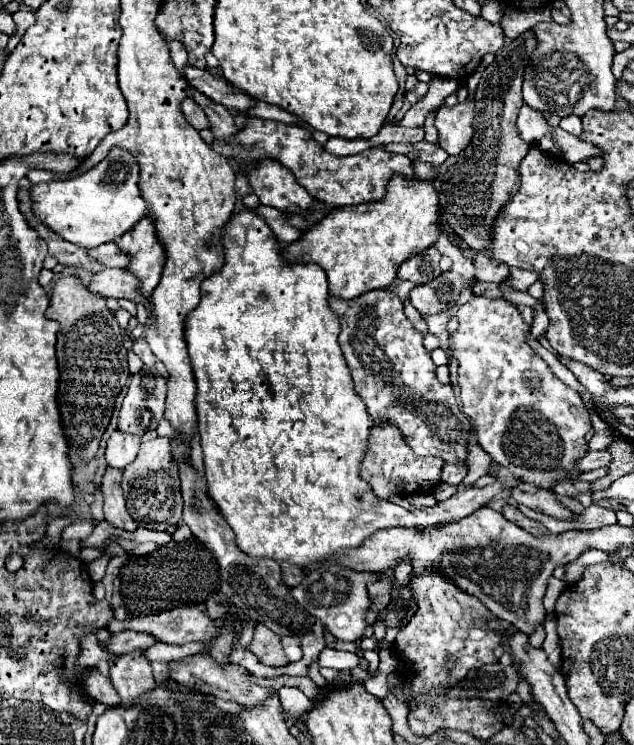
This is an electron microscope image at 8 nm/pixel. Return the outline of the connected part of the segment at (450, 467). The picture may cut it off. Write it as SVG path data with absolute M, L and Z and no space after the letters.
M445 462L443 464L443 470L441 470L441 482L447 482L447 484L461 484L463 478L467 476L467 468L465 466L455 466L455 464L449 464Z

